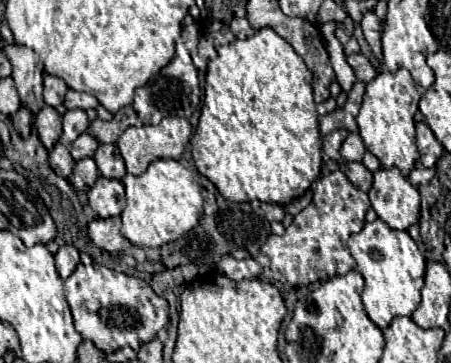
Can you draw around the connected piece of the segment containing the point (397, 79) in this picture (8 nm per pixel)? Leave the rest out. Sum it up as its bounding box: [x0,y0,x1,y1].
[358,70,420,176]

